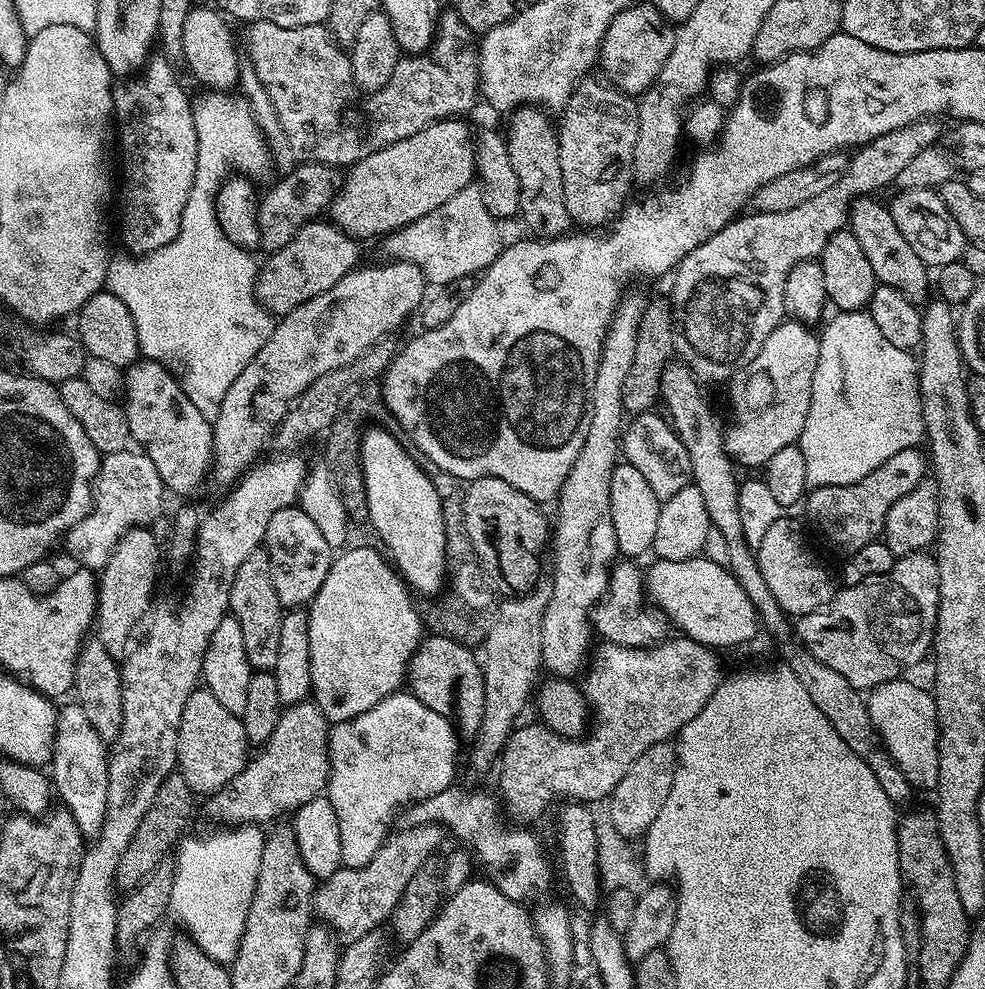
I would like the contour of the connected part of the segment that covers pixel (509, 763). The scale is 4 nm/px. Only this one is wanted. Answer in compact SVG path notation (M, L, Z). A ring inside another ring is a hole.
M665 638L659 644L653 644L651 648L627 648L626 646L618 646L617 644L610 644L607 642L601 643L600 649L595 649L594 655L590 660L590 667L587 669L588 677L582 684L582 693L594 713L594 723L591 725L590 731L583 739L568 739L559 736L559 734L546 730L544 724L534 722L534 724L521 723L519 726L512 729L512 733L508 735L508 741L500 754L498 761L498 773L500 772L500 792L498 791L498 800L502 805L503 811L508 812L513 816L515 823L520 826L531 825L531 820L536 820L548 808L548 799L551 798L552 792L556 796L564 796L569 801L579 802L593 802L592 800L607 801L611 792L614 790L618 782L622 781L626 772L630 770L630 766L634 765L646 750L659 743L666 743L673 738L679 736L680 731L686 726L686 722L690 722L690 718L694 718L694 714L698 714L698 710L702 710L702 706L706 706L706 702L710 702L710 698L714 694L714 690L718 690L718 686L722 682L722 675L720 676L720 660L713 649L706 645L700 645L694 640L687 638L679 638L680 640L672 640L673 638Z

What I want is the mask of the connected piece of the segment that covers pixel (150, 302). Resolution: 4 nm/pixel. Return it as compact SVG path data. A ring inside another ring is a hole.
M226 92L203 94L192 105L195 132L198 134L198 164L195 166L194 186L182 212L179 232L174 242L146 256L133 258L124 254L121 260L113 259L108 266L106 288L122 298L126 310L130 310L130 318L134 318L134 326L138 330L140 356L167 366L184 387L186 398L198 406L202 418L215 422L218 410L222 410L222 398L226 398L226 390L234 386L234 378L242 374L254 354L266 346L274 327L272 313L256 300L257 261L252 261L248 257L251 255L231 242L221 229L216 212L216 194L231 174L245 172L255 176L262 173L268 152L260 125L256 123L248 102L240 98L236 100Z

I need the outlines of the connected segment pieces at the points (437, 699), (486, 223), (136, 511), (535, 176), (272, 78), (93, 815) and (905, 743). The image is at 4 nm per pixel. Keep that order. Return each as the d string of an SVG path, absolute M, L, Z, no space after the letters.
M429 635L421 639L416 652L408 661L406 684L413 696L430 710L451 718L458 725L461 737L471 738L482 726L482 714L486 702L484 669L471 647L459 644L445 636Z
M479 183L467 184L450 202L442 202L438 210L430 210L418 222L410 222L383 237L385 257L408 260L418 266L429 285L454 282L454 278L476 276L489 268L502 251L500 228L496 217L486 210L484 189Z
M123 450L121 452L110 453L101 459L100 469L97 470L94 481L92 509L86 514L86 518L82 518L82 522L75 524L63 537L62 548L65 548L80 563L77 565L83 566L85 569L99 569L102 562L107 560L108 555L116 549L116 543L131 528L143 528L151 525L153 523L151 520L159 514L160 507L164 504L166 489L162 478L158 474L158 470L154 466L154 462L150 462L150 458L143 451L130 451Z
M525 106L515 109L507 120L510 166L514 166L520 191L518 216L528 227L527 235L533 240L553 240L569 235L574 225L562 194L562 162L558 162L558 128L553 117L539 106Z
M254 20L245 28L243 51L247 63L252 64L265 87L285 135L284 144L297 161L351 166L375 153L372 148L360 148L356 107L361 104L362 93L354 82L349 53L332 39L324 24L278 26Z
M69 702L65 708L61 707L57 711L50 779L59 801L71 812L80 832L88 838L99 833L105 820L109 755L105 740L98 734L98 730L94 730L94 726L90 726L80 704Z
M891 680L871 689L867 695L868 713L874 722L877 737L907 781L915 789L935 789L940 769L940 731L937 726L935 697L907 681Z

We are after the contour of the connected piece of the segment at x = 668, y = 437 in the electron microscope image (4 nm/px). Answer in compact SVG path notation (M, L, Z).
M655 411L642 412L631 417L630 423L622 433L622 456L646 478L647 485L657 498L663 502L692 484L690 454L679 440L671 423L663 415L656 416Z

